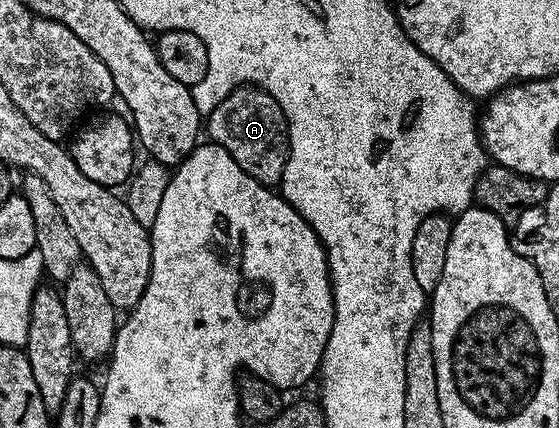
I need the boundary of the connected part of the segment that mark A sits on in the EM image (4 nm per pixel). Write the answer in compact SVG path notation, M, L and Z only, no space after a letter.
M253 86L235 88L210 113L208 132L209 128L209 139L224 146L224 150L236 158L236 166L240 166L240 170L267 186L281 181L290 153L290 135L284 114L272 94Z

